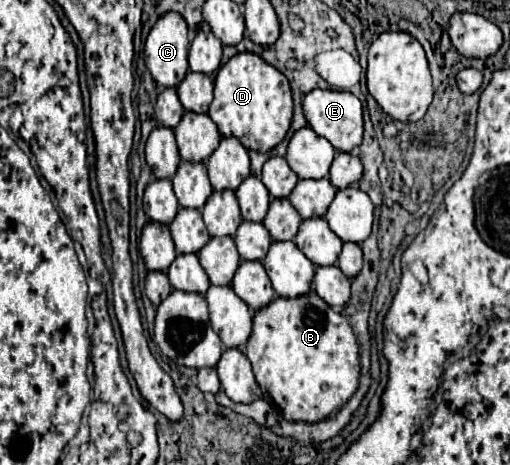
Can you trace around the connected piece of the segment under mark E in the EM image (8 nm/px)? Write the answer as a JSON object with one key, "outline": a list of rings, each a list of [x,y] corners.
{"outline":[[[314,89],[310,91],[304,101],[304,113],[308,119],[308,125],[320,135],[326,137],[334,149],[338,151],[352,151],[362,143],[364,123],[362,123],[362,103],[356,95],[348,91],[332,91],[332,89]]]}

